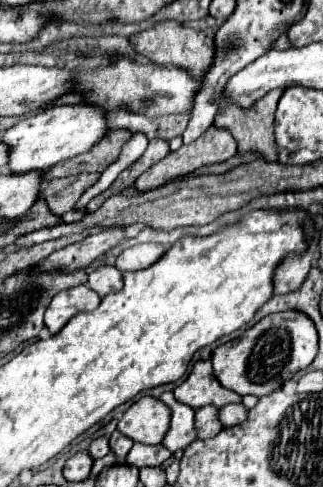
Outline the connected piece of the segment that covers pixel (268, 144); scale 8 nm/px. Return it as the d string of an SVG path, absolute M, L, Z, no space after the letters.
M282 90L270 92L250 108L250 112L238 112L238 108L230 108L230 112L218 112L214 126L228 130L236 144L238 154L256 152L266 162L278 160L278 148L274 142L274 112L276 104L282 96Z

